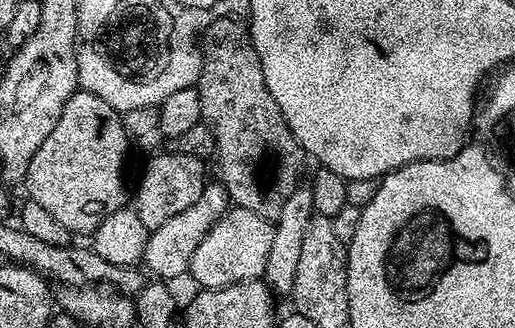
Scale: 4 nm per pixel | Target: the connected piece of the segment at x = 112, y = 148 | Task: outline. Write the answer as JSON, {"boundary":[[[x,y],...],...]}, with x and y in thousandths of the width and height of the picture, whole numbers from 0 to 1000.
{"boundary":[[[150,277],[126,317],[105,399],[54,503],[52,598],[97,643],[142,716],[177,716],[216,649],[243,622],[233,512],[252,433],[233,341],[190,290]]]}

